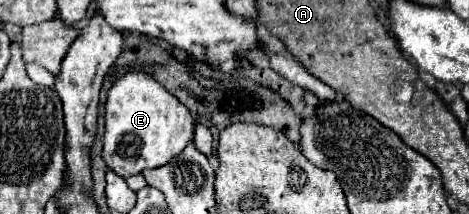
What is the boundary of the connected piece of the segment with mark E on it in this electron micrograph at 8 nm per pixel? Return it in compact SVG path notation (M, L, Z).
M127 72L121 76L107 94L105 104L105 138L103 162L119 176L133 176L145 168L159 168L193 138L195 118L173 94L169 94L151 74Z

